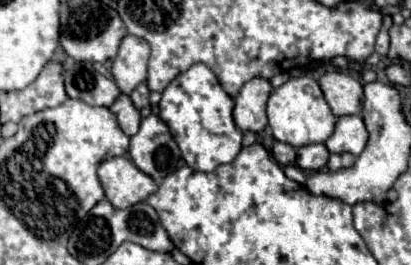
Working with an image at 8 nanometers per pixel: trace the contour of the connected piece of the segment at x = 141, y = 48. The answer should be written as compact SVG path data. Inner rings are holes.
M127 35L119 47L117 57L113 59L113 77L121 93L129 95L139 83L147 79L147 59L149 43L135 35Z

